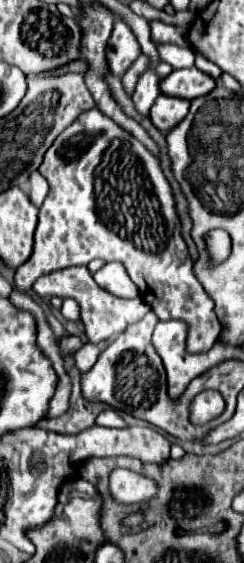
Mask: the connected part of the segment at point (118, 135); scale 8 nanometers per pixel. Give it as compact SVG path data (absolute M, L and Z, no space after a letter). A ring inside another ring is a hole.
M94 107L78 115L78 119L54 139L38 171L50 183L50 191L38 213L34 253L24 265L16 269L16 289L30 291L38 277L72 265L88 265L92 259L102 259L104 263L118 261L124 265L126 273L138 287L140 297L152 307L152 313L158 315L158 321L180 319L188 323L186 351L194 355L208 351L218 341L222 325L216 319L212 299L204 293L202 285L192 273L192 263L186 263L178 257L178 251L184 249L184 241L178 233L180 225L174 211L172 189L160 171L158 159L146 151L146 147L134 139L134 135Z

